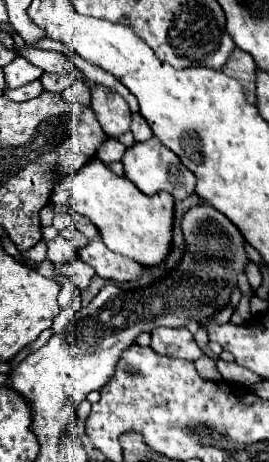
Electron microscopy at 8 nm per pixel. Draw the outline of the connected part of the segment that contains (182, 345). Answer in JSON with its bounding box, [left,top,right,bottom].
[151,326,201,360]

